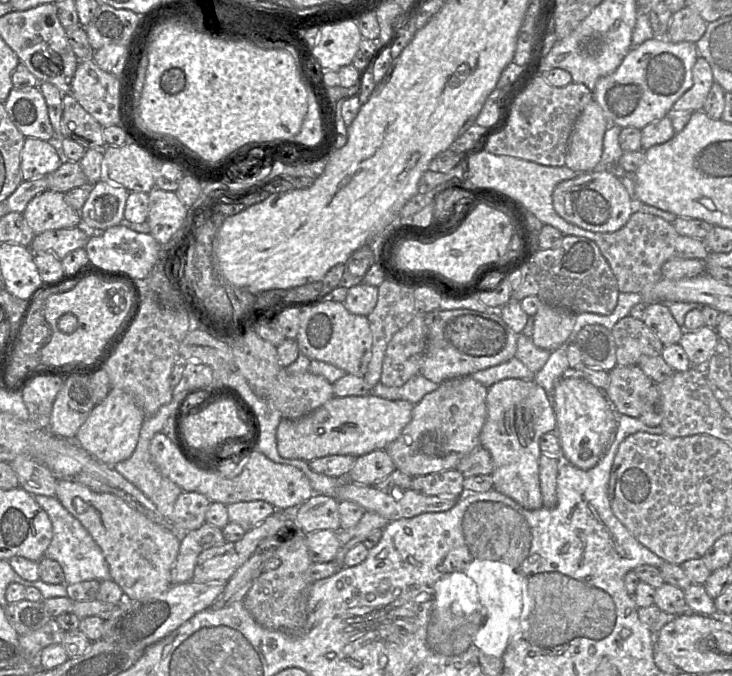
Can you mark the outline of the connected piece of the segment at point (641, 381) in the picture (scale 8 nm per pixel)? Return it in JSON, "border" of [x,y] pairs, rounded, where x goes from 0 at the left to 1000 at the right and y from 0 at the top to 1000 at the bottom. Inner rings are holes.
{"border":[[[872,540],[846,541],[832,549],[832,567],[827,584],[844,614],[873,618],[880,607],[883,587],[892,564],[872,543]]]}

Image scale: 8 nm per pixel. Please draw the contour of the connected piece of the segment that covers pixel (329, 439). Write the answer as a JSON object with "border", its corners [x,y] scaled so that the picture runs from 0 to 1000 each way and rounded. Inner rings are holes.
{"border":[[[511,584],[455,587],[439,602],[407,620],[385,618],[377,641],[378,666],[384,676],[423,683],[449,673],[490,676],[512,666],[526,666],[540,652],[563,620],[566,598],[555,592],[529,592]]]}

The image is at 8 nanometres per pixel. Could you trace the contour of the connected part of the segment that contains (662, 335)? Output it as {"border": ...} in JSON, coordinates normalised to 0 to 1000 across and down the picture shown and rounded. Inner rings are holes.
{"border":[[[892,447],[880,462],[880,478],[904,506],[907,513],[929,506],[934,484],[929,484],[914,460],[913,450]]]}

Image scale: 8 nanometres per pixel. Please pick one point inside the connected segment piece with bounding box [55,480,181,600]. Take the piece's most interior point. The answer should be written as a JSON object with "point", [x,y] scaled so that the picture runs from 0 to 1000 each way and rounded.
{"point":[191,820]}

